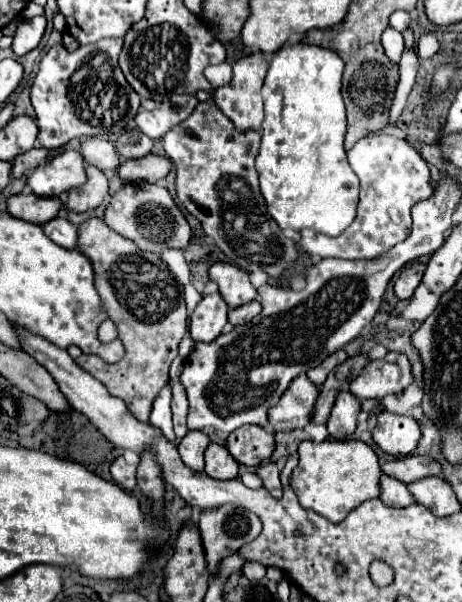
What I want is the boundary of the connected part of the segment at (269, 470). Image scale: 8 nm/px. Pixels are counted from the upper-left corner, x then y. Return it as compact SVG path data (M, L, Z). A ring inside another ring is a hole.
M265 463L265 465L259 465L257 467L257 475L261 477L263 481L263 487L275 497L279 499L283 495L283 489L281 489L281 481L279 481L279 469L275 463Z

